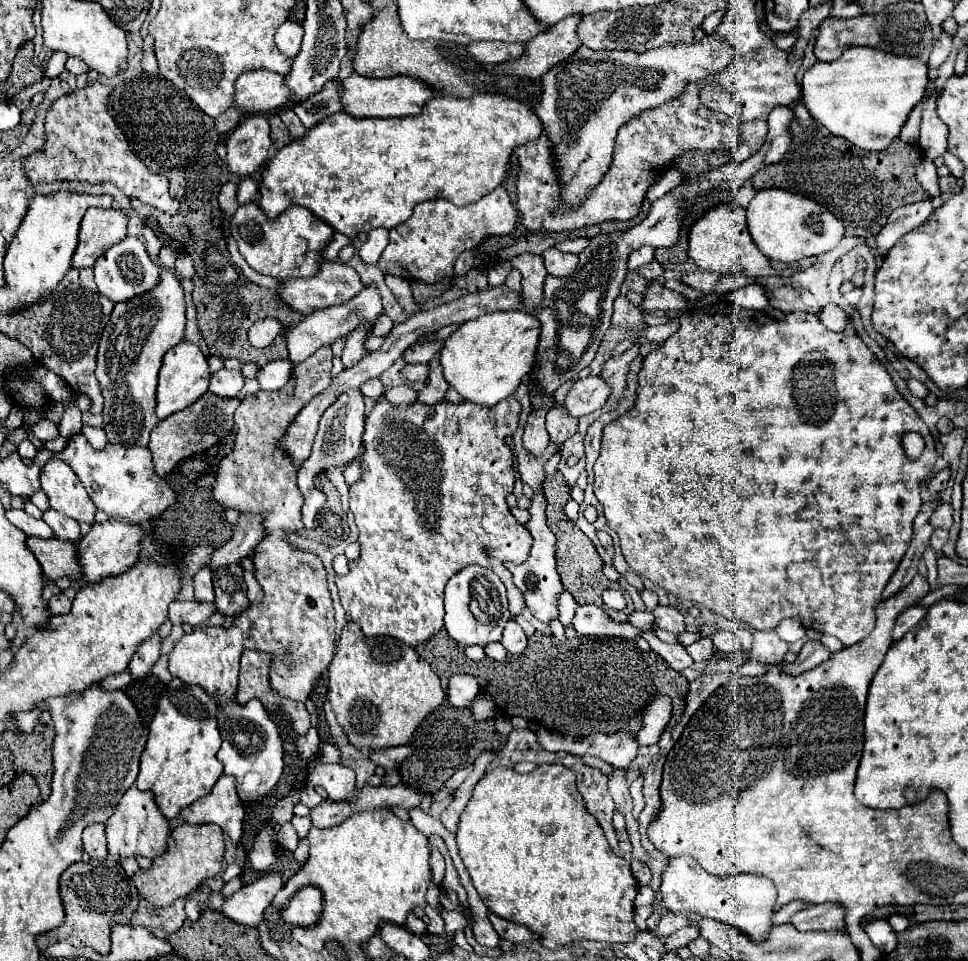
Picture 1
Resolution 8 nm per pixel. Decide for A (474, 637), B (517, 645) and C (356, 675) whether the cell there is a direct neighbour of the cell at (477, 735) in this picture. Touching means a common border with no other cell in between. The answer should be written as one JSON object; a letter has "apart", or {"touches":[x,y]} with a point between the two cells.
{"A":"apart","B":"apart","C":{"touches":[422,721]}}

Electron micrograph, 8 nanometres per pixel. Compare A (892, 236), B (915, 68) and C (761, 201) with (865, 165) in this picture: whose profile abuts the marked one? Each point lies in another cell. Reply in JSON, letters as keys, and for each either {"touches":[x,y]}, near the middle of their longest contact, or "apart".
{"A":{"touches":[899,207]},"B":{"touches":[854,143]},"C":{"touches":[810,199]}}

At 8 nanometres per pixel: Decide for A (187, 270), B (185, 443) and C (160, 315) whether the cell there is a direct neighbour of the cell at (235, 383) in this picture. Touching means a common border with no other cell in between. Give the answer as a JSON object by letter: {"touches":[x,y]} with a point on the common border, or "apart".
{"A":"apart","B":{"touches":[221,396]},"C":"apart"}

